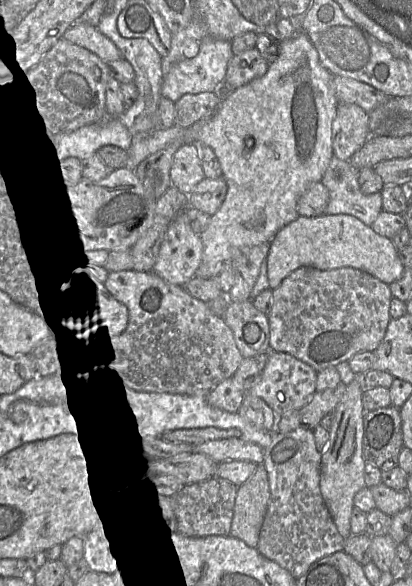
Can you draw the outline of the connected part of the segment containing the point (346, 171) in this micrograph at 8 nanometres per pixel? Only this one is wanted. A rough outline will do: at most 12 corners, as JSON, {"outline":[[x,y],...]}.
{"outline":[[332,156],[321,180],[324,214],[348,214],[371,226],[382,191],[363,194],[359,171]]}

